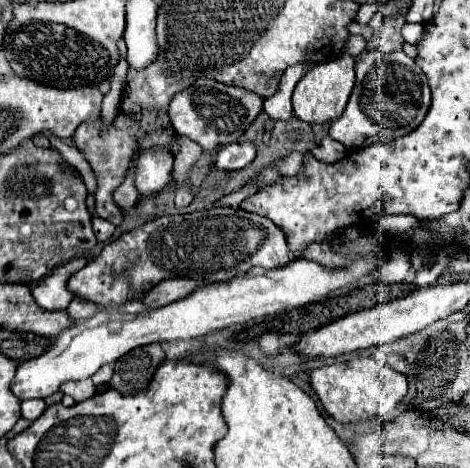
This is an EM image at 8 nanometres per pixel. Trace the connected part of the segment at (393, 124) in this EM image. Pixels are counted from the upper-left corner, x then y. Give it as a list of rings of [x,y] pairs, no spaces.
[[[405,52],[361,54],[355,70],[357,80],[347,108],[339,118],[331,122],[329,128],[329,136],[333,140],[341,142],[347,148],[361,148],[363,140],[369,136],[383,134],[385,138],[399,138],[413,132],[423,122],[431,104],[427,76]]]

